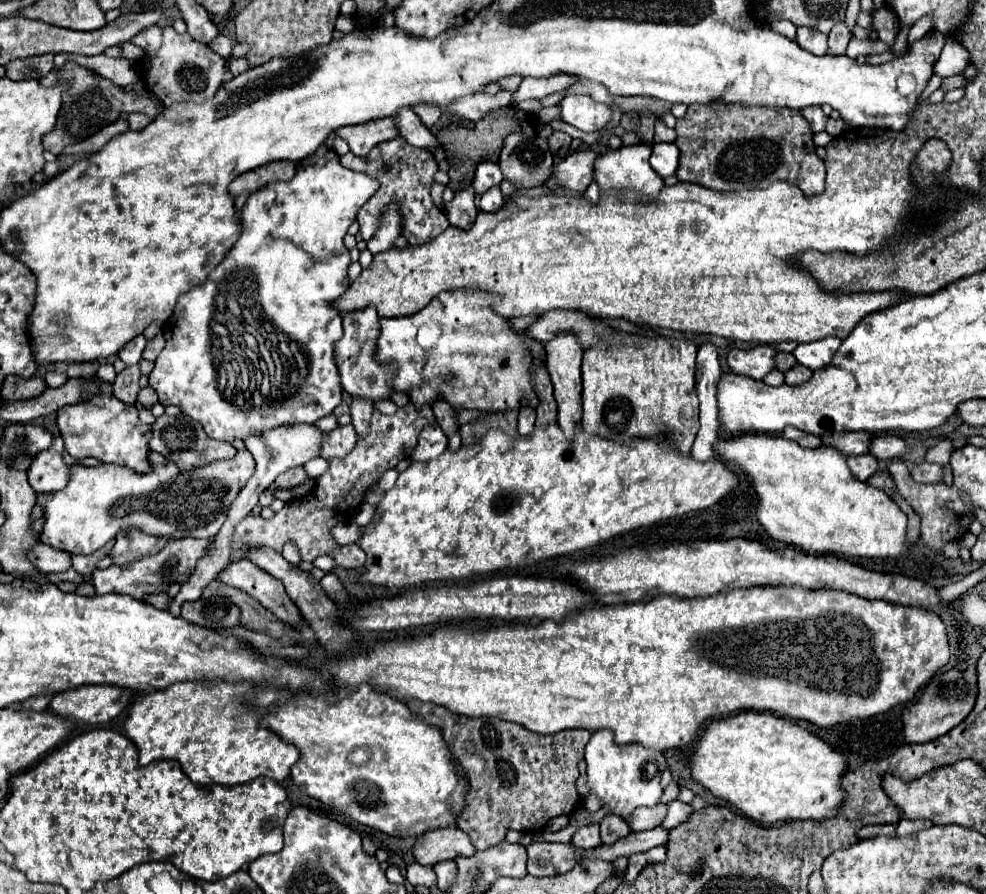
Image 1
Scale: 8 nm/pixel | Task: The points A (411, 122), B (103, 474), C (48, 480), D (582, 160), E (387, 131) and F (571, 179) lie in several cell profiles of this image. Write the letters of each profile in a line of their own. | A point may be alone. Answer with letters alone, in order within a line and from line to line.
A
B
C
D F
E

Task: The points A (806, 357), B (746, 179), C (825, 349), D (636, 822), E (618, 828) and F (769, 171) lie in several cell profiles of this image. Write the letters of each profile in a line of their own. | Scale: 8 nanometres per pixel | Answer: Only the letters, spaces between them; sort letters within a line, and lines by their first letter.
A C
B F
D
E

